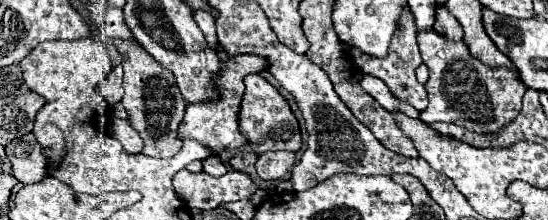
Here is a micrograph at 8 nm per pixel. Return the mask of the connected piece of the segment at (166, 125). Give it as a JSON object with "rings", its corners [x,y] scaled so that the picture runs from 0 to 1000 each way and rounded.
{"rings":[[[208,182],[215,236],[223,245],[223,300],[226,300],[226,445],[223,473],[234,509],[237,573],[255,609],[263,636],[259,700],[281,709],[281,718],[314,718],[332,645],[325,636],[321,582],[332,555],[339,455],[332,455],[332,427],[325,418],[325,391],[318,382],[318,345],[303,327],[285,273],[274,264],[274,245],[263,236],[255,200]]]}

